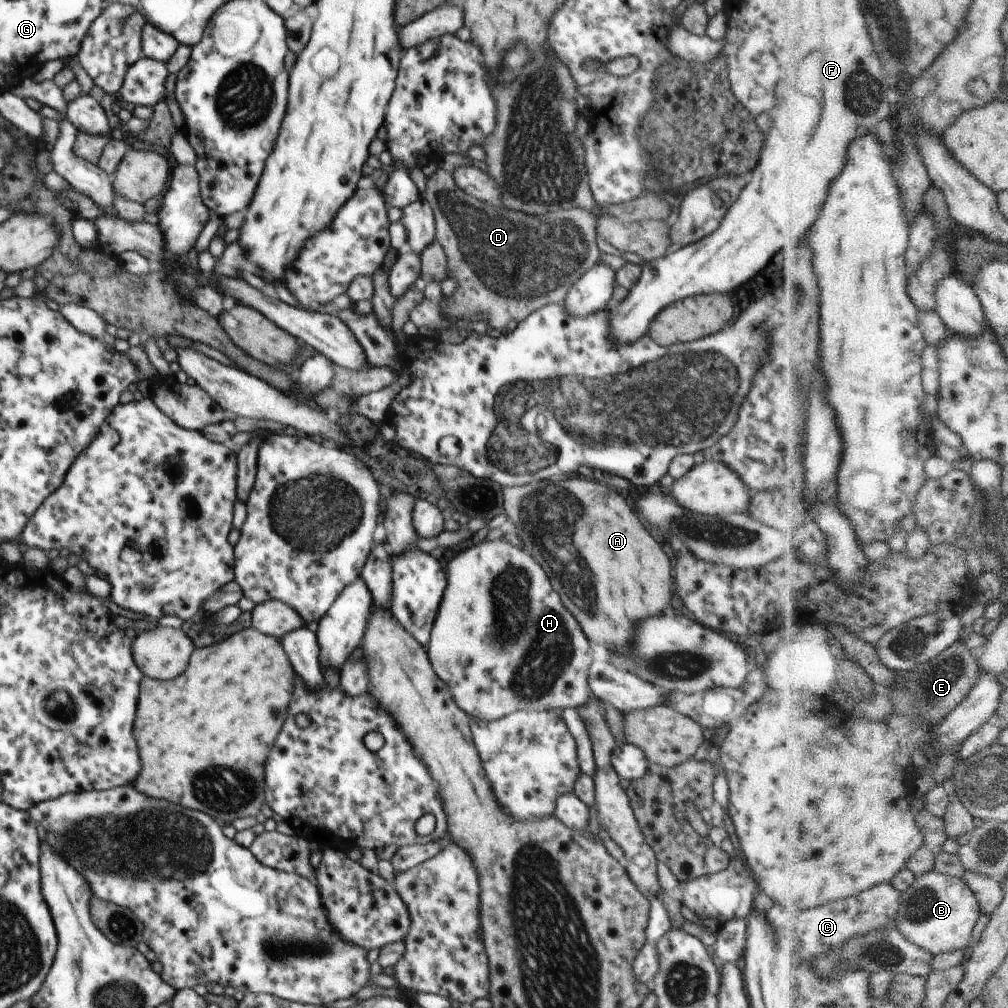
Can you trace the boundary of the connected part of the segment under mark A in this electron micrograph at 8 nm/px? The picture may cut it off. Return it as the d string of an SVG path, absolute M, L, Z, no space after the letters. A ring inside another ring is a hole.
M574 473L568 478L554 477L522 486L503 487L502 502L523 548L544 569L552 588L561 596L563 605L579 622L588 640L615 653L623 651L631 645L632 629L638 621L669 611L666 608L670 604L674 582L670 558L646 532L626 498L618 492Z

